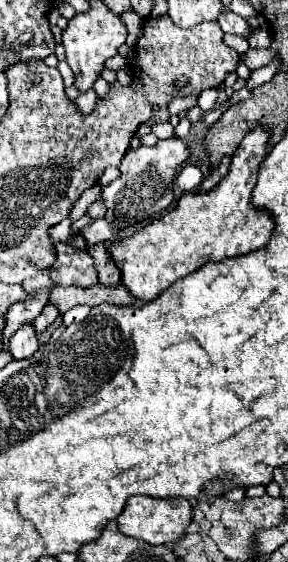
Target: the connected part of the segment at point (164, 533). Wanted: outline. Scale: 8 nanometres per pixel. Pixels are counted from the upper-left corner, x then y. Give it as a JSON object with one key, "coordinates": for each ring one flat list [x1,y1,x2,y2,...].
{"coordinates":[[130,496,122,514,118,516,120,532,150,544,166,544,166,542,180,540,190,520,192,520,192,508,186,498,166,498,166,500,158,498,156,500,152,496]]}

